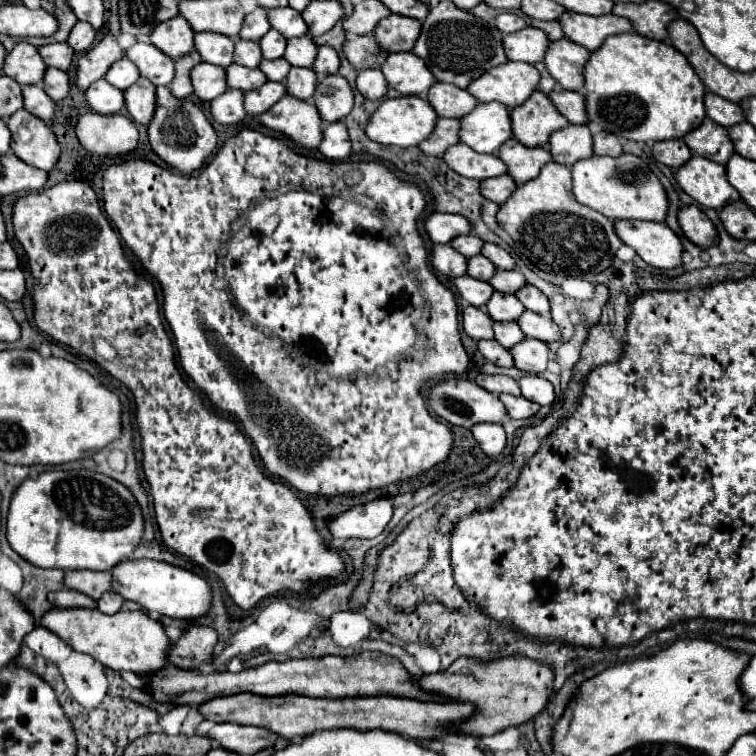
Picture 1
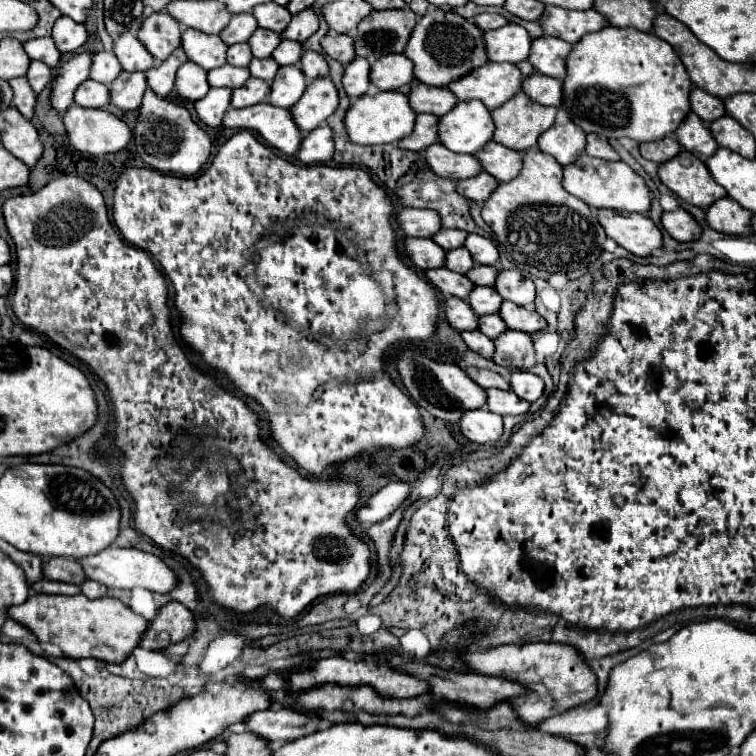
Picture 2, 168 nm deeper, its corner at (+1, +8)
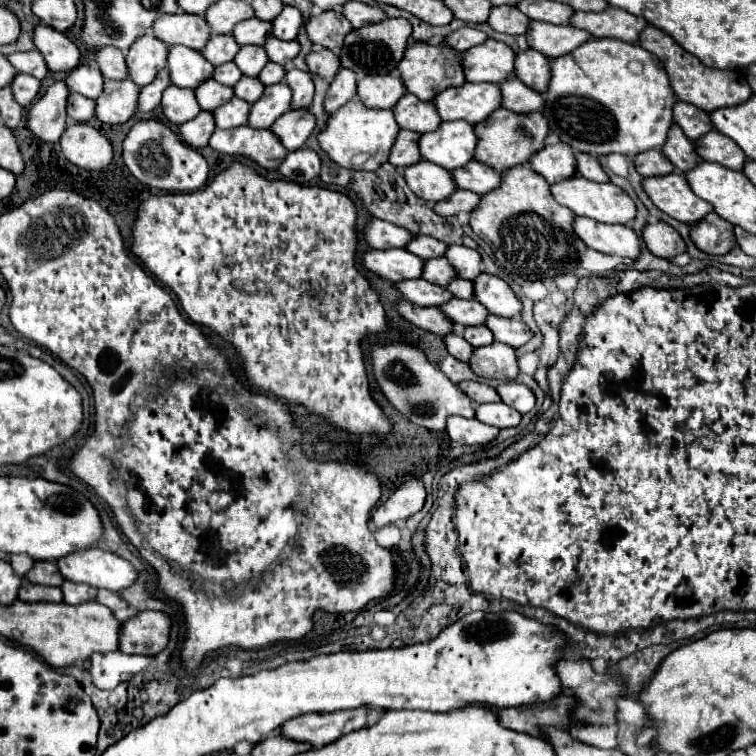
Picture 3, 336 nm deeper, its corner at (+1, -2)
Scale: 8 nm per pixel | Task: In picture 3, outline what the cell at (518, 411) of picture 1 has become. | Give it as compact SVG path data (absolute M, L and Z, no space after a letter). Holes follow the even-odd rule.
M484 403L484 405L478 405L476 419L484 421L486 425L504 429L504 427L518 427L522 421L522 415L516 409L508 407L506 403Z

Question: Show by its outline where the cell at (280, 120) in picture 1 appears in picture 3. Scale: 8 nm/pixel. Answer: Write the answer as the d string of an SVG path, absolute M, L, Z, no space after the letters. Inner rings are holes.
M250 125L234 129L216 129L212 133L210 145L218 153L234 157L250 157L264 169L278 169L286 159L288 149L270 129L252 129Z

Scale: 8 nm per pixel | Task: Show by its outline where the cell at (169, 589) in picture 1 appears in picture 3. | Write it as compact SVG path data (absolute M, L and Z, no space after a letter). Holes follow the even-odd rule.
M90 547L88 551L78 551L76 555L68 555L68 559L60 559L58 569L64 579L72 583L86 583L114 593L132 587L138 579L138 571L130 561L102 551L100 547Z

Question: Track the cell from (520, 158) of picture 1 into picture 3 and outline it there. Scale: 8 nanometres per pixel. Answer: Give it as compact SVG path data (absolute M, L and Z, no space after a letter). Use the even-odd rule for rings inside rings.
M472 159L464 167L452 171L452 175L456 179L458 189L470 189L478 195L490 193L490 191L498 189L500 183L502 183L502 173L500 171L496 171L496 169L492 169L484 163L478 163L476 159Z

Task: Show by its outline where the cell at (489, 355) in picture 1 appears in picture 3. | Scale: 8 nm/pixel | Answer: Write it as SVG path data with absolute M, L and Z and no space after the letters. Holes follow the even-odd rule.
M452 333L452 335L446 335L446 337L444 337L444 343L446 343L446 349L448 349L448 353L450 353L452 357L456 357L456 359L460 359L460 361L470 361L474 347L472 347L464 337Z

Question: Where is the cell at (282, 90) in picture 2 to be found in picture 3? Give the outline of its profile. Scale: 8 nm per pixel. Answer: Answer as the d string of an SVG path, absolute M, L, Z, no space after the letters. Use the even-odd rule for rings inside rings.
M284 81L268 85L264 89L264 95L250 109L248 125L254 129L268 129L290 107L292 107L292 89Z

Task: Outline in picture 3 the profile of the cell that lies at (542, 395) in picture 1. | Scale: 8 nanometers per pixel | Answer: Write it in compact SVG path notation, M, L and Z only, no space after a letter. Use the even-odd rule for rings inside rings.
M508 381L508 383L500 385L498 391L500 391L502 401L504 401L506 405L514 407L516 411L520 411L522 415L528 413L528 411L532 411L534 405L536 405L536 397L534 397L534 393L532 393L526 385L522 385L522 383Z

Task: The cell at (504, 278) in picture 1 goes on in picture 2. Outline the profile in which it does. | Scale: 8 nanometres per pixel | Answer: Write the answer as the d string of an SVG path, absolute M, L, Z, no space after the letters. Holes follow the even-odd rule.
M474 265L466 277L474 283L474 285L486 285L486 287L492 287L494 281L496 281L496 269L494 267L488 267L488 265Z

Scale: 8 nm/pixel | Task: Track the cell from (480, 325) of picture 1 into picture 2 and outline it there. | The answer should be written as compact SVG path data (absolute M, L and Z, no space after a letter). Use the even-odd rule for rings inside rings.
M448 297L444 301L444 313L446 313L446 321L456 331L472 331L478 327L478 317L476 313L472 313L472 307L464 299Z

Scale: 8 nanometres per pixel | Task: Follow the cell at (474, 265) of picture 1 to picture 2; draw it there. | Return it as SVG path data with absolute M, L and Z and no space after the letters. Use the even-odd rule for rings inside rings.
M456 247L456 249L446 251L444 267L446 269L452 269L456 273L468 273L474 267L474 261L472 261L470 253L464 247Z

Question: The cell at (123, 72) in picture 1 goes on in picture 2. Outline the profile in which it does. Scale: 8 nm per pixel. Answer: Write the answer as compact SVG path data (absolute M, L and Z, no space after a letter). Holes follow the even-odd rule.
M100 51L100 53L94 53L90 79L104 83L104 85L110 85L120 73L122 73L122 69L120 69L120 63L116 61L114 52Z

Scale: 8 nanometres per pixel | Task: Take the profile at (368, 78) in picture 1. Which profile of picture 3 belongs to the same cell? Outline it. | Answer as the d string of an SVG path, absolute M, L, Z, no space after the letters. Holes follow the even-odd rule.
M340 69L326 93L324 107L326 111L332 113L338 111L338 107L352 101L354 97L356 97L356 73L350 69Z

